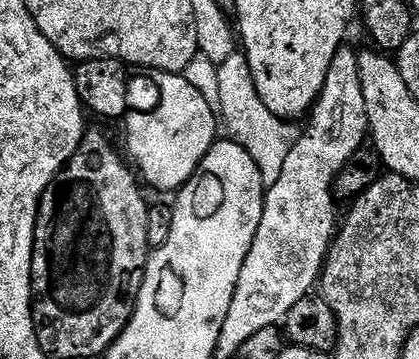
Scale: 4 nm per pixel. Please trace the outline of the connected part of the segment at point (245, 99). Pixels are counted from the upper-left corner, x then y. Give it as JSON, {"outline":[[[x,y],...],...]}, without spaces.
{"outline":[[[236,50],[232,58],[227,58],[218,65],[218,83],[220,85],[220,116],[224,118],[224,129],[229,139],[236,141],[248,154],[252,154],[252,162],[260,170],[262,183],[269,186],[280,182],[280,174],[284,171],[284,162],[288,154],[292,154],[295,140],[300,132],[291,121],[282,120],[264,102],[260,102],[260,94],[256,94],[256,82],[252,82],[252,70],[246,61],[246,53]]]}

